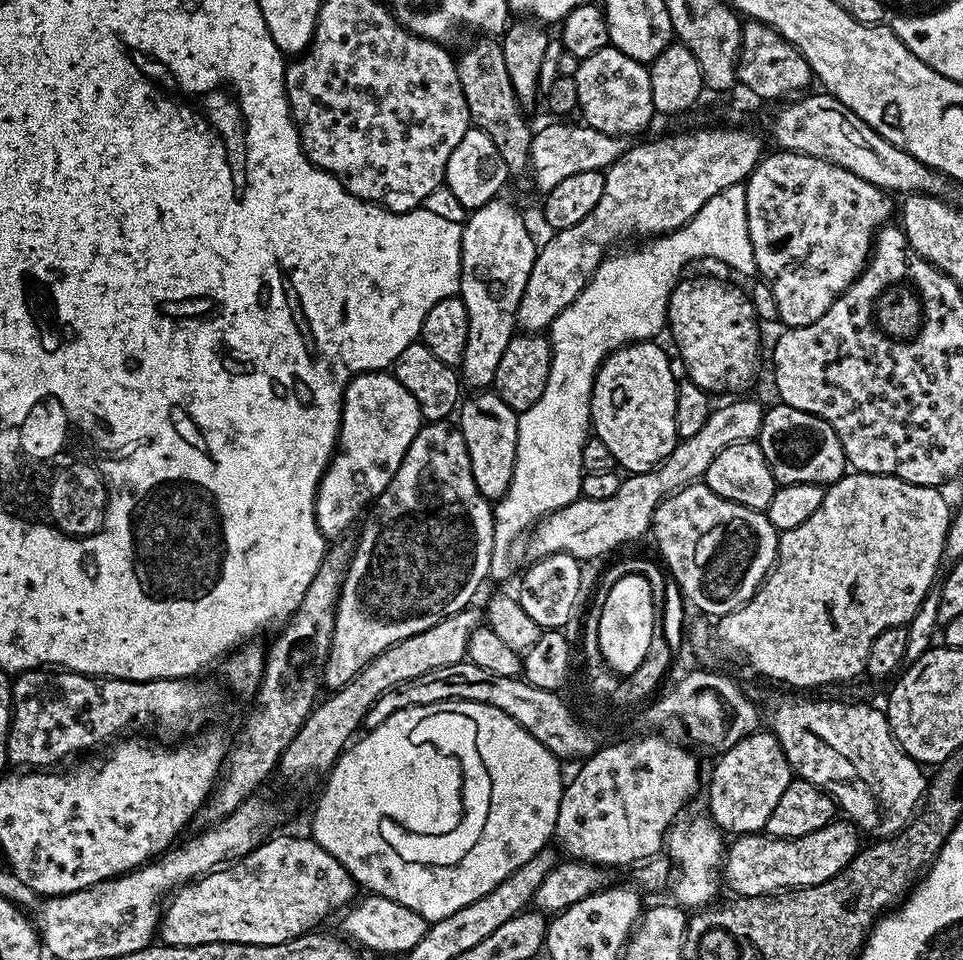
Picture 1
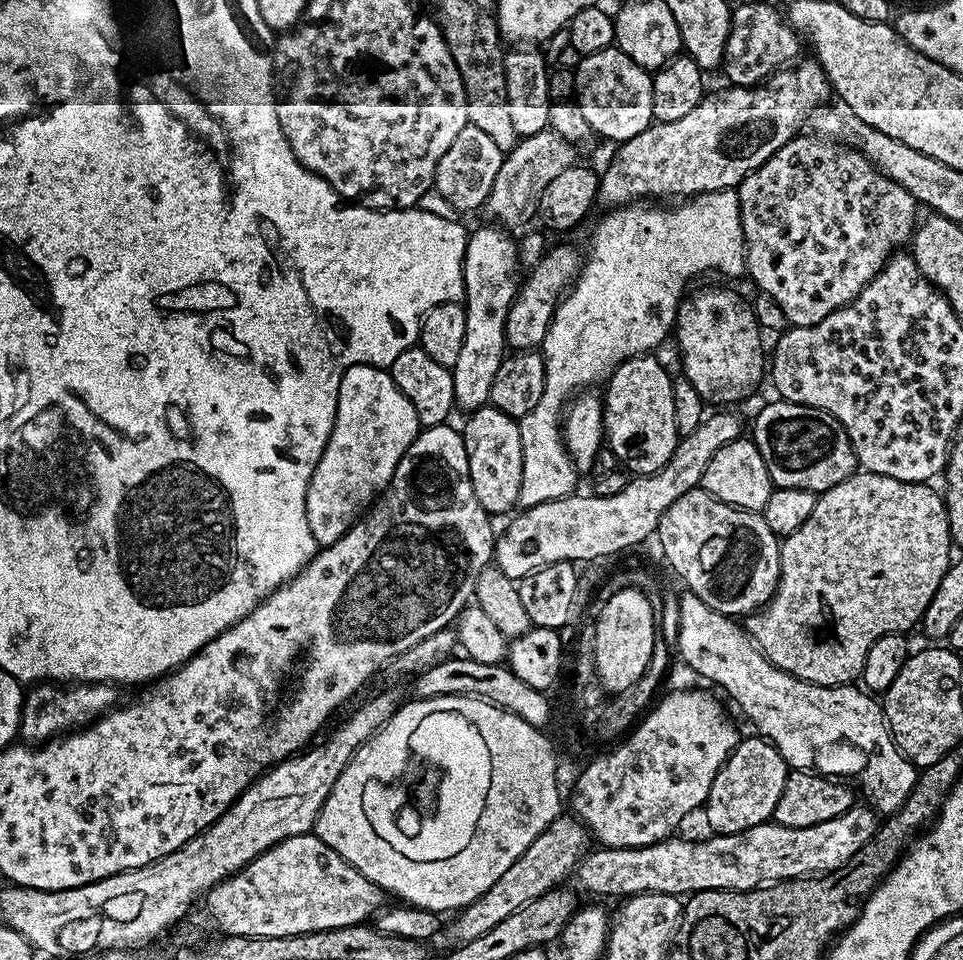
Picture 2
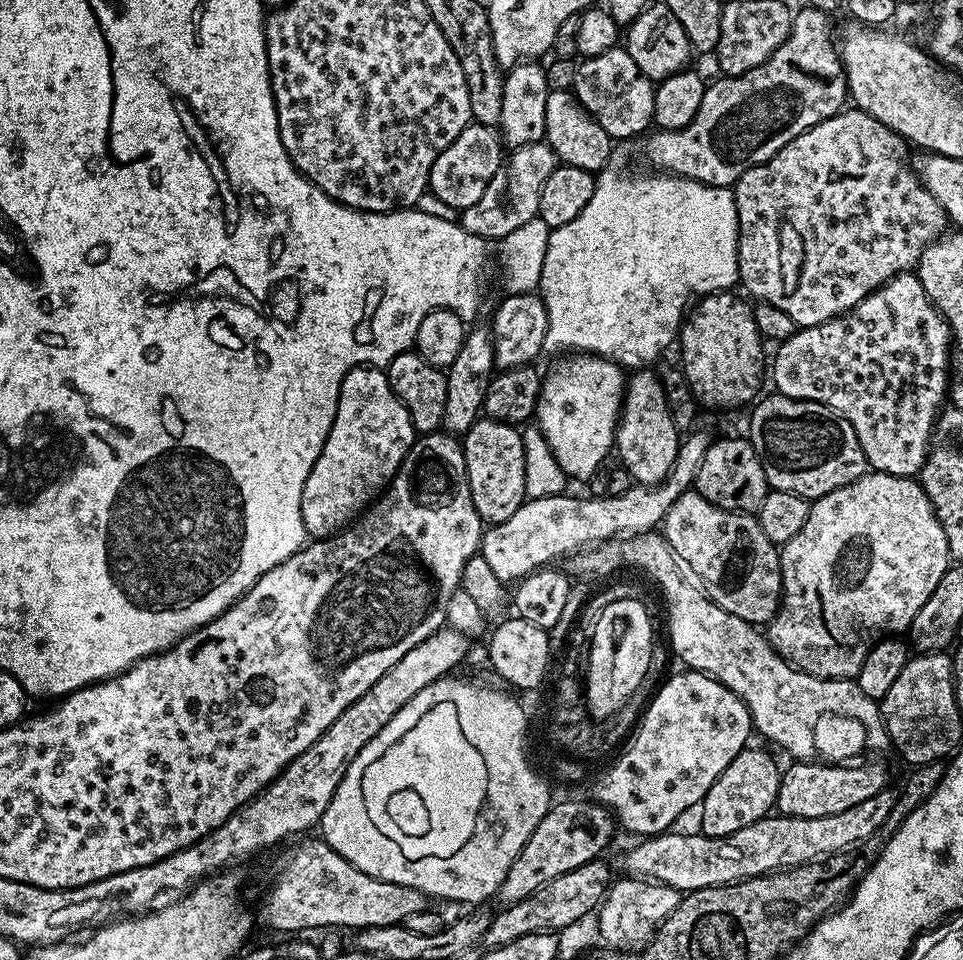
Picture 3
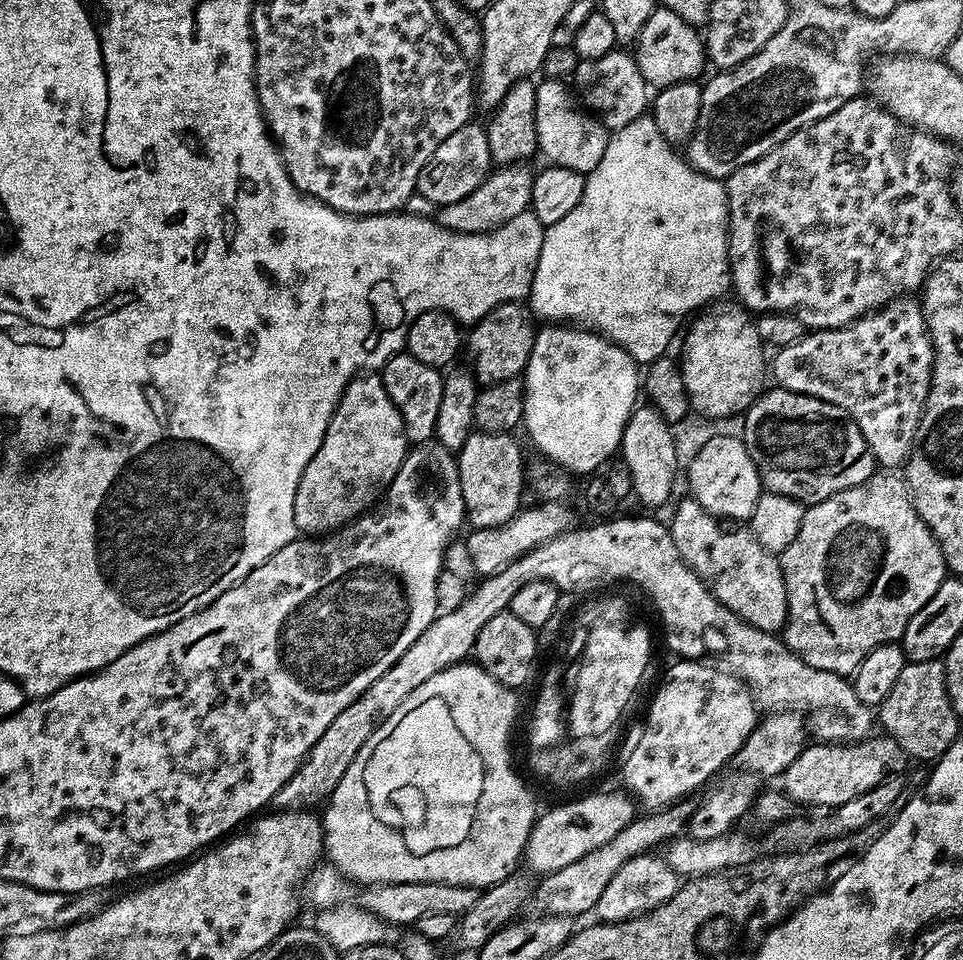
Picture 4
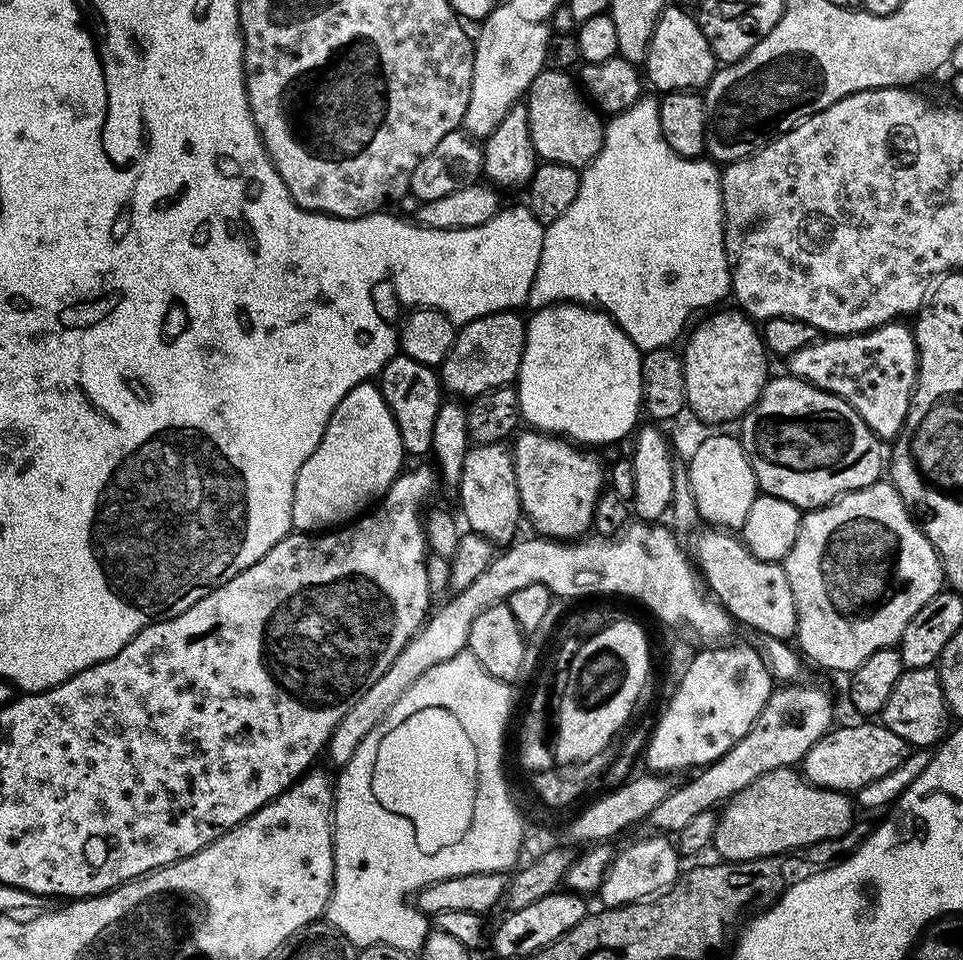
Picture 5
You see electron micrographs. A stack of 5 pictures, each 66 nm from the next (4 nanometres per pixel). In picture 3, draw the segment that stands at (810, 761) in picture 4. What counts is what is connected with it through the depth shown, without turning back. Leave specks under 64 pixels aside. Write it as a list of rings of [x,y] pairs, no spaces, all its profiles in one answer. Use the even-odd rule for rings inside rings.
[[[792,762],[780,773],[775,811],[781,816],[794,818],[826,818],[830,814],[842,814],[842,810],[850,810],[850,806],[858,806],[858,802],[866,802],[866,798],[874,798],[874,794],[889,787],[886,765],[856,763],[860,762]]]

